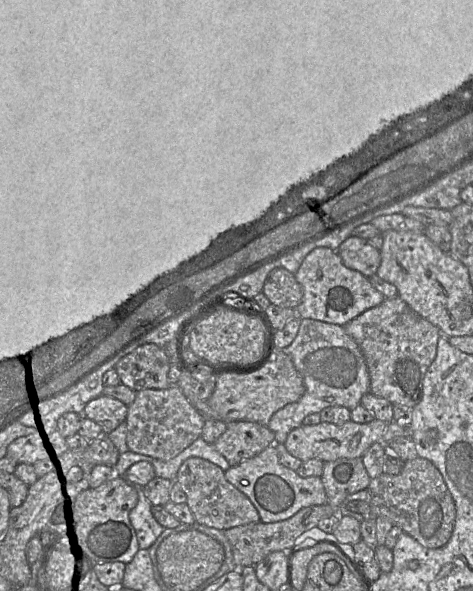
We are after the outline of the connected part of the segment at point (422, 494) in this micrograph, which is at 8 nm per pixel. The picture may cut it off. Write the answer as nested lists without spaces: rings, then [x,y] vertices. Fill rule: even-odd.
[[[417,457],[405,461],[403,469],[396,475],[382,473],[371,478],[367,490],[374,520],[377,517],[388,518],[393,526],[398,526],[426,548],[440,548],[450,540],[455,524],[455,503],[442,474],[428,459]]]

